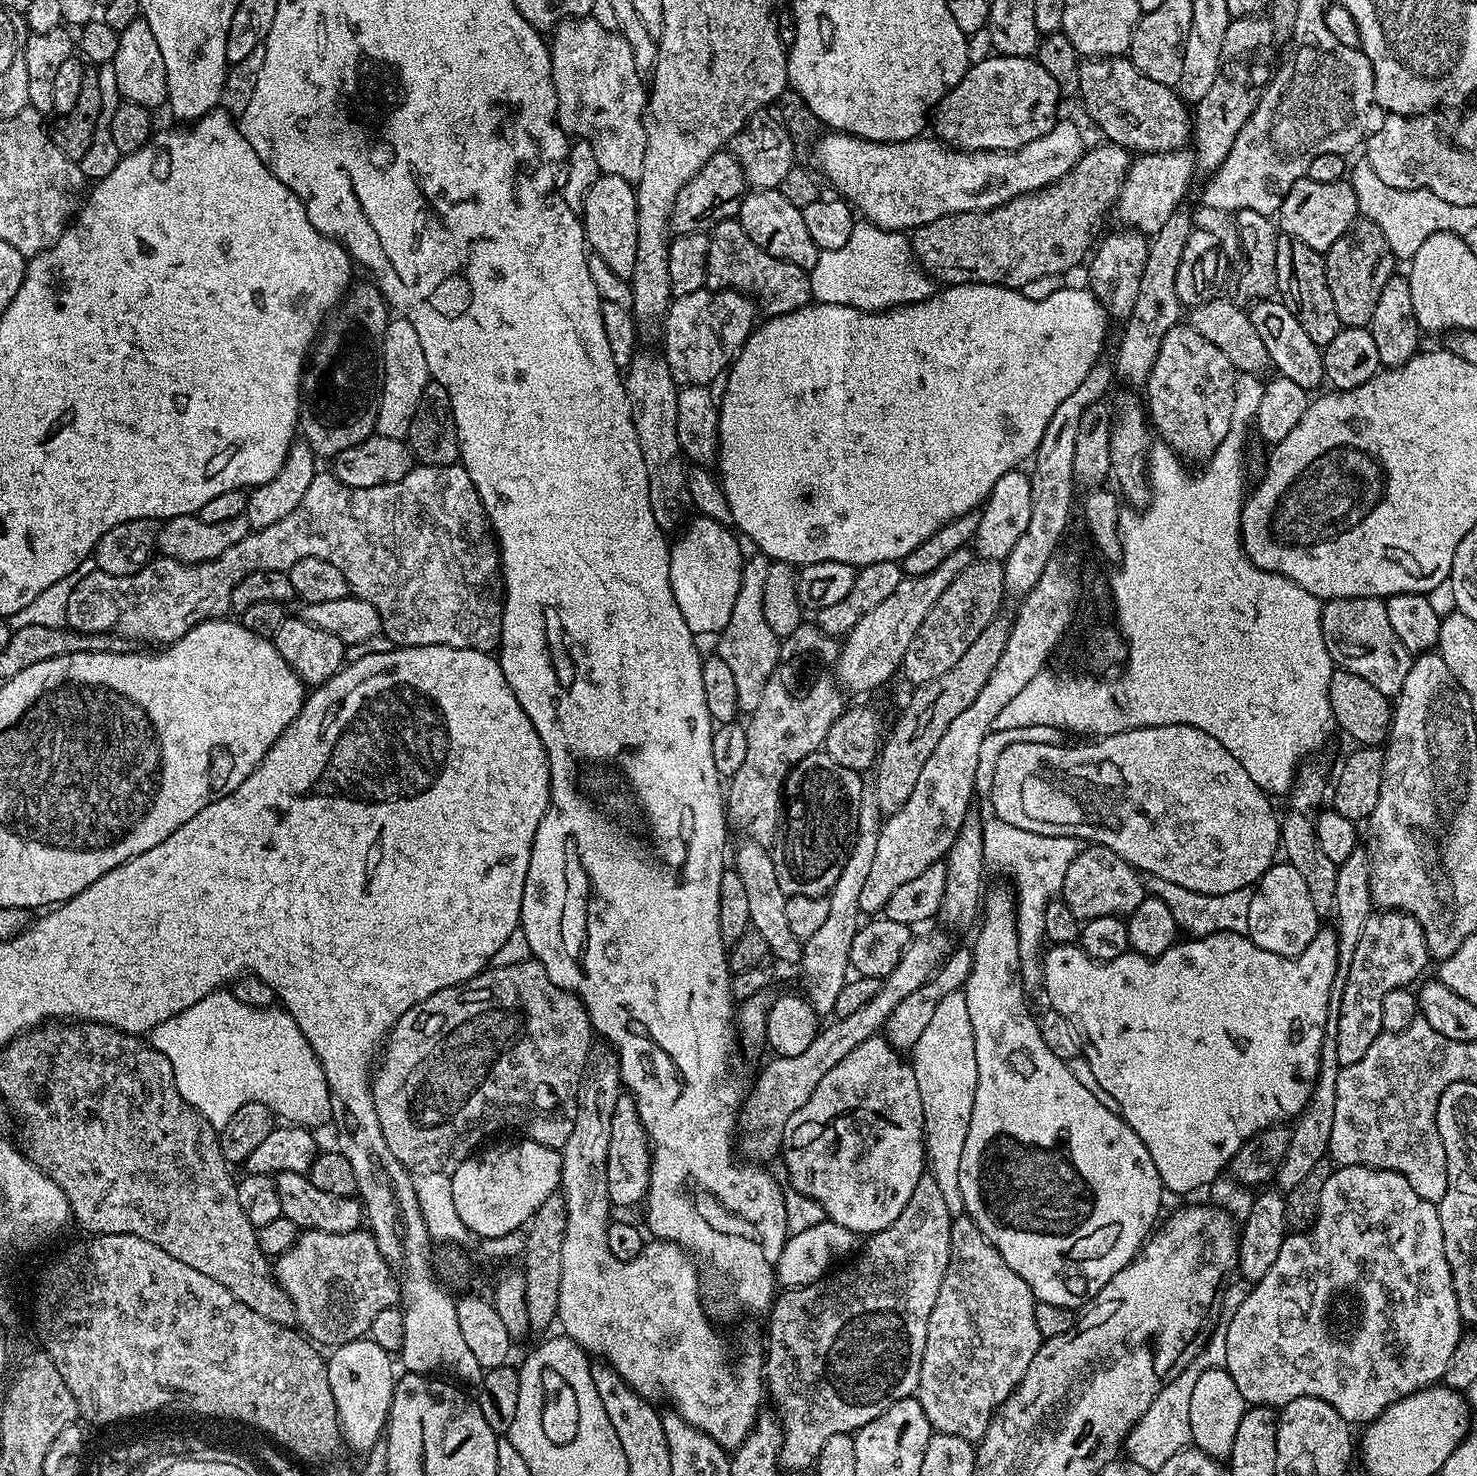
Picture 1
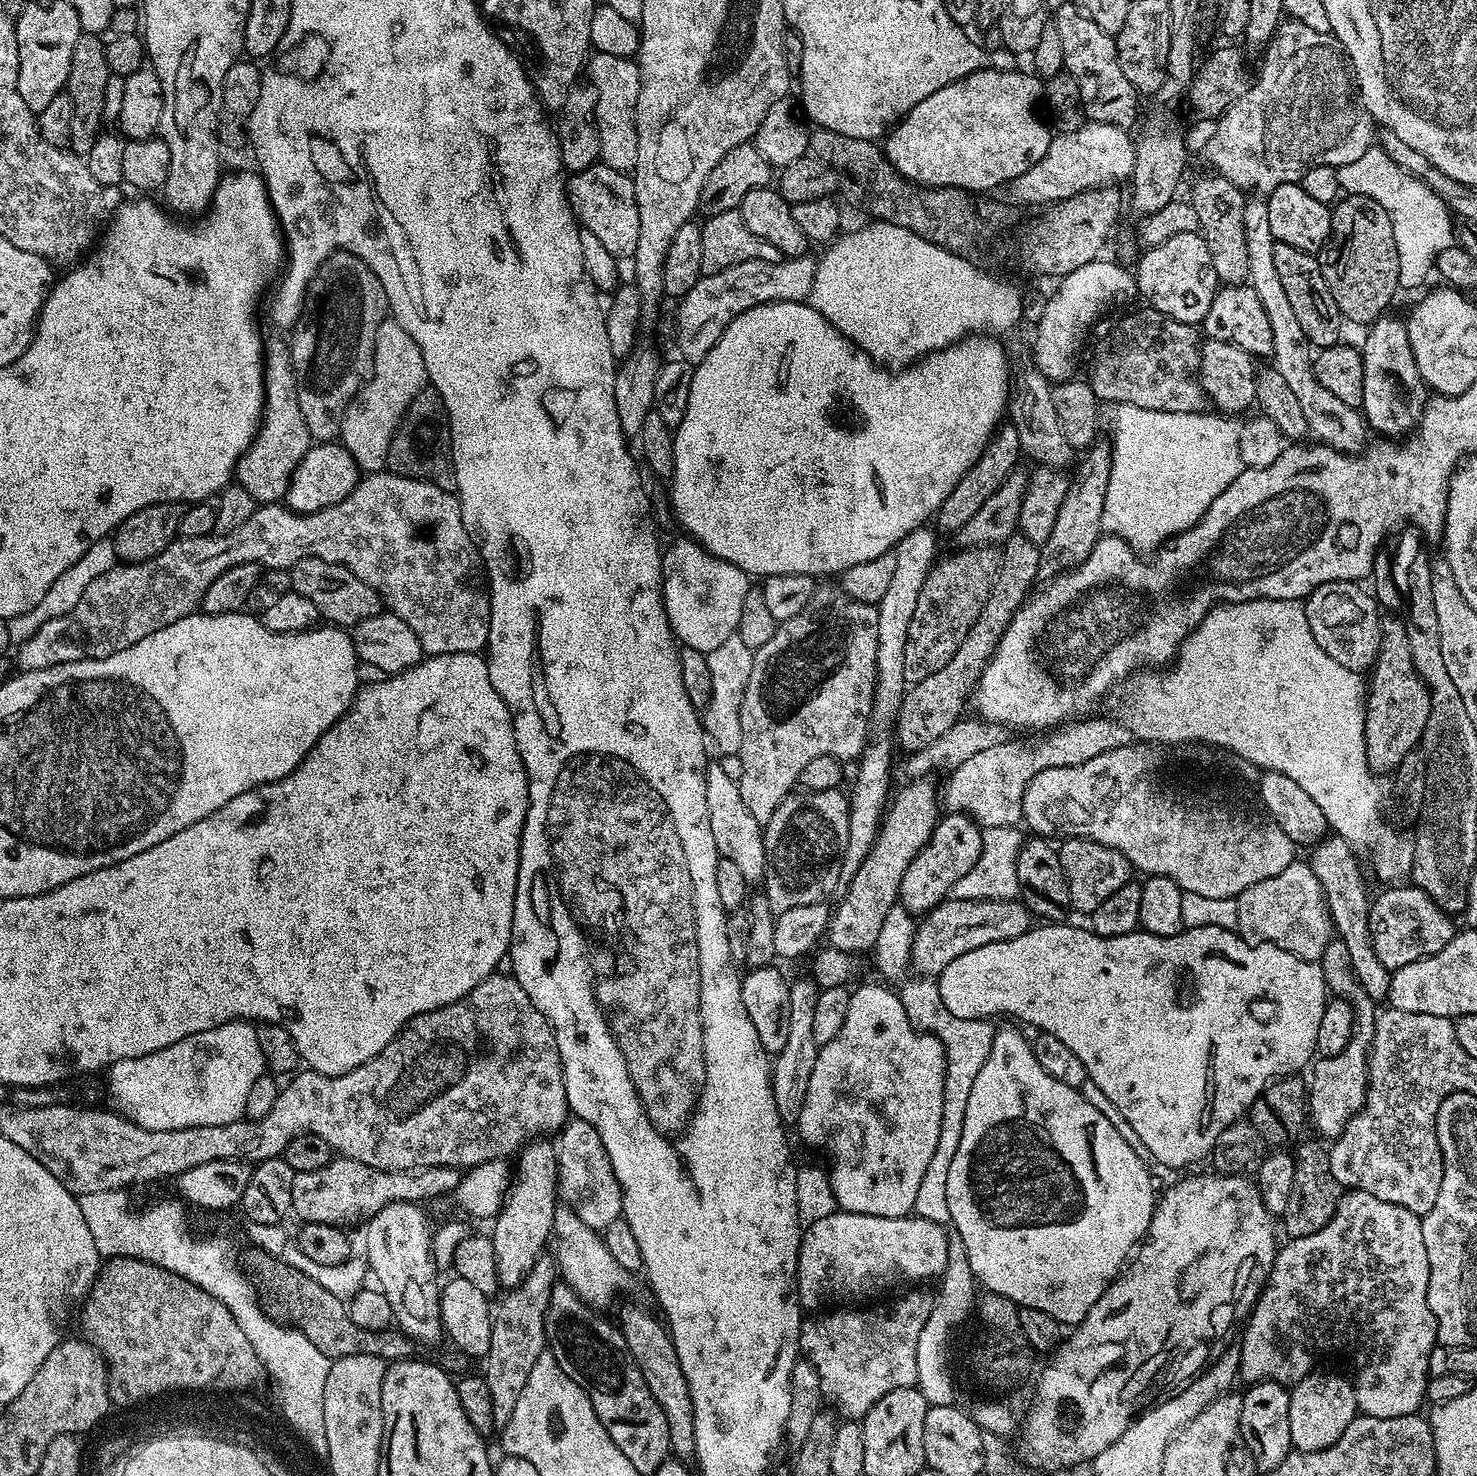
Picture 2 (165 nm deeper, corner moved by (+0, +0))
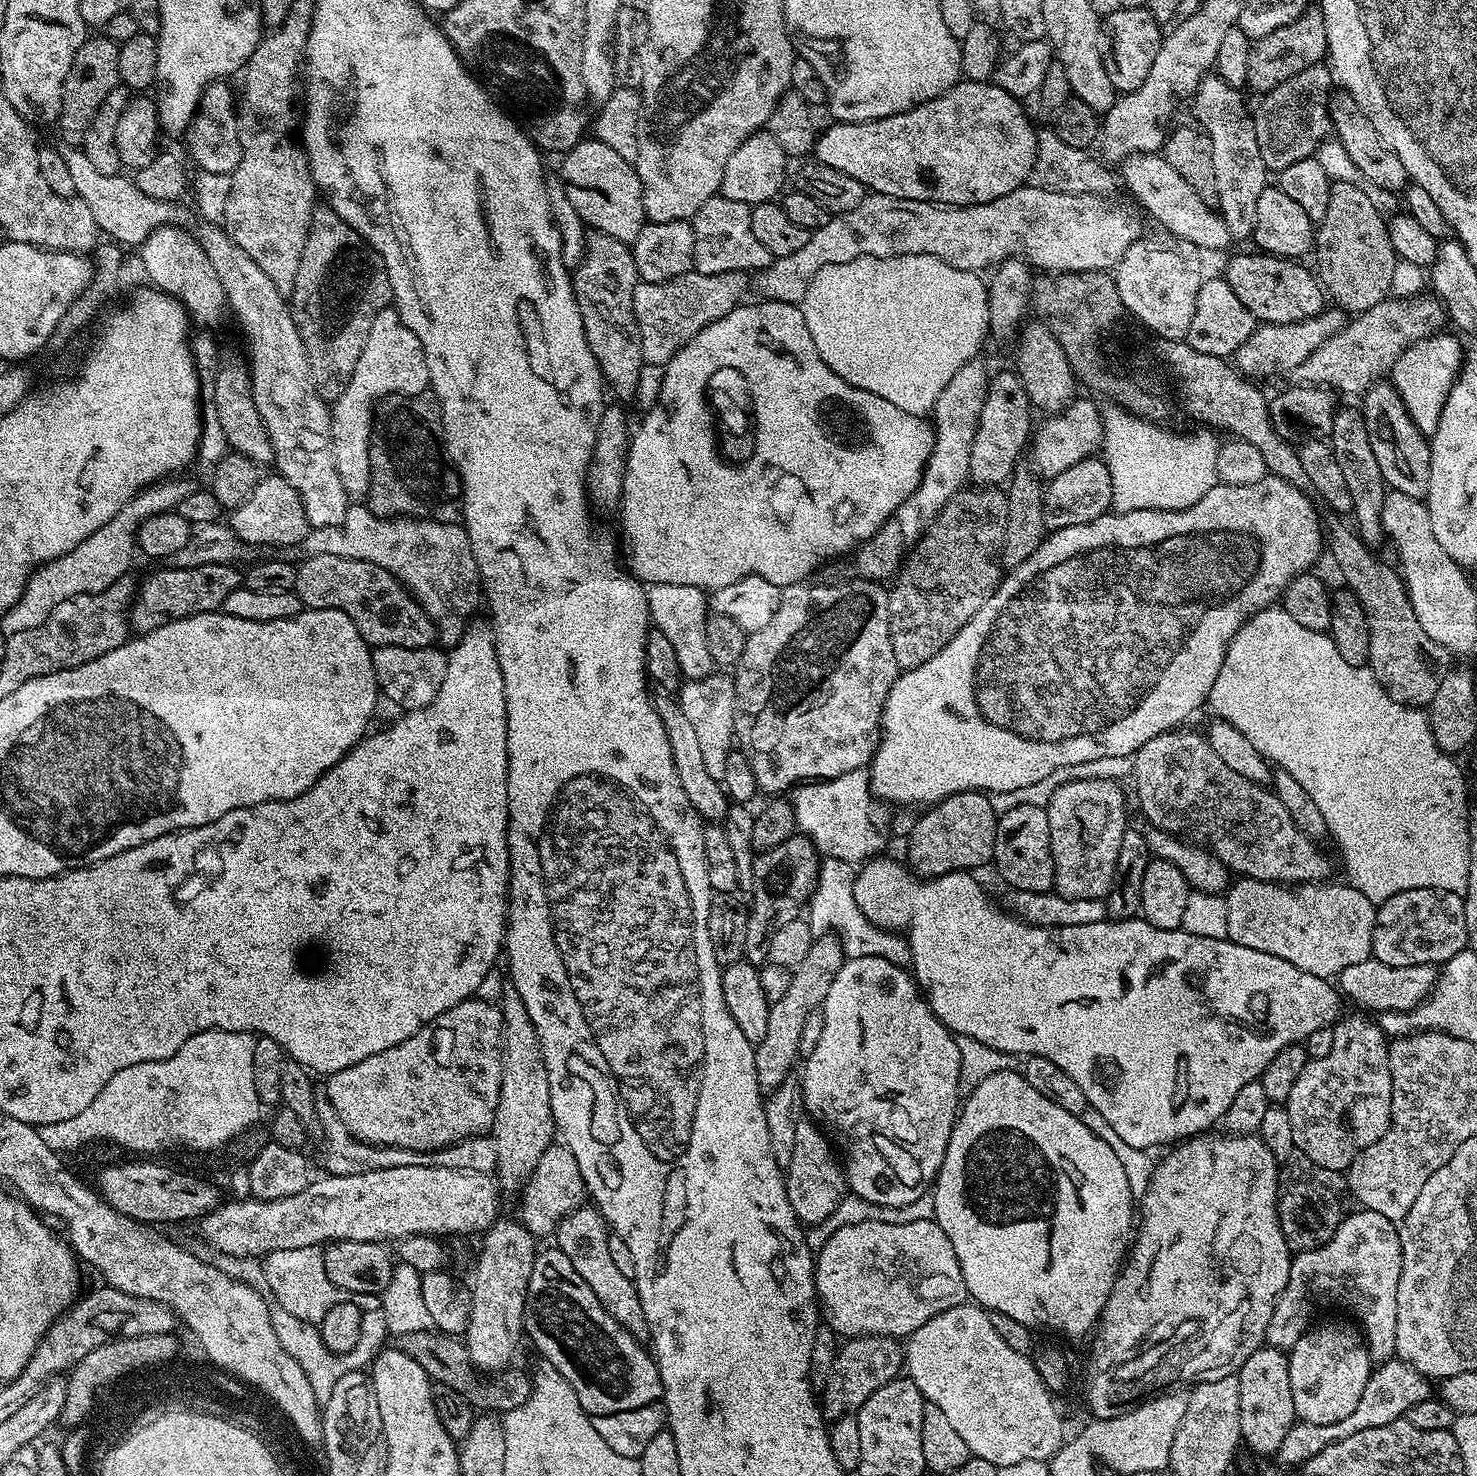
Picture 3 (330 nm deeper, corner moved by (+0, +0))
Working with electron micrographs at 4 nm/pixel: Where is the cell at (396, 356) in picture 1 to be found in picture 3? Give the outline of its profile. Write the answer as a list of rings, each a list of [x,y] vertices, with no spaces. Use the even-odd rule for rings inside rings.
[[[395,307],[384,308],[376,315],[374,322],[370,322],[370,334],[366,334],[366,346],[362,346],[362,354],[358,354],[354,374],[350,374],[346,390],[342,390],[330,408],[334,466],[338,466],[338,478],[342,478],[342,486],[349,497],[363,497],[370,486],[368,442],[374,409],[385,398],[418,396],[427,393],[429,388],[422,342],[418,342],[418,338],[414,338],[411,330],[400,321]]]

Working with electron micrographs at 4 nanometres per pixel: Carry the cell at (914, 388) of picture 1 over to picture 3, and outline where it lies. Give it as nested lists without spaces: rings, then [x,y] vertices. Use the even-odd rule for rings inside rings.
[[[761,299],[759,301],[760,304],[748,303],[741,303],[740,307],[730,310],[730,314],[718,318],[718,322],[706,326],[697,336],[690,338],[690,342],[686,342],[686,346],[682,346],[682,350],[678,350],[678,354],[674,354],[672,360],[663,365],[662,390],[658,394],[656,403],[645,411],[648,413],[645,414],[644,421],[637,428],[635,425],[634,431],[631,433],[628,442],[626,472],[624,474],[624,492],[620,495],[618,501],[618,513],[620,512],[620,528],[624,531],[625,538],[628,539],[628,556],[632,559],[630,571],[637,580],[645,585],[651,586],[674,582],[674,586],[698,586],[705,590],[715,590],[722,586],[730,586],[747,576],[761,576],[766,578],[766,582],[774,582],[781,586],[798,582],[816,571],[816,569],[825,567],[829,562],[840,558],[836,556],[842,555],[843,552],[849,551],[848,553],[851,553],[859,548],[884,523],[893,519],[898,506],[902,506],[904,499],[918,486],[918,482],[924,473],[926,462],[930,458],[930,450],[932,449],[931,423],[927,419],[915,416],[914,414],[906,414],[906,410],[898,410],[892,402],[886,402],[886,398],[878,398],[878,394],[870,394],[870,390],[858,390],[858,386],[850,386],[850,382],[838,378],[838,374],[834,374],[834,370],[830,370],[830,366],[826,366],[826,362],[822,362],[822,358],[814,346],[814,338],[810,338],[810,330],[806,330],[806,318],[802,318],[802,310],[799,306],[765,299]]]

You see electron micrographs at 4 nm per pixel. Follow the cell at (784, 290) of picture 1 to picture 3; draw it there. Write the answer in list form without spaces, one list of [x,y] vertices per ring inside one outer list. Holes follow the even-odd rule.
[[[722,195],[711,196],[692,217],[694,230],[694,262],[695,271],[702,274],[726,274],[742,272],[755,274],[761,268],[770,266],[773,256],[758,237],[754,235],[754,226],[750,226],[752,208],[746,202],[734,202],[734,198]]]

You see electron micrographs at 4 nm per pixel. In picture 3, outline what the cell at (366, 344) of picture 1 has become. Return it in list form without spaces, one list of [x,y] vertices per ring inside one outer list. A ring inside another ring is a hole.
[[[327,206],[313,208],[302,262],[298,262],[298,278],[294,278],[290,307],[302,346],[306,346],[316,393],[324,401],[335,402],[342,390],[346,390],[358,354],[362,354],[362,346],[366,346],[370,322],[392,303],[390,278],[378,253],[347,222],[338,218],[334,209]]]

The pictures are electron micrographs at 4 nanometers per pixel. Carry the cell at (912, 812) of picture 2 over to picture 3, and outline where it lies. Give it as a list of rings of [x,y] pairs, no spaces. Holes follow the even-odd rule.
[[[825,934],[813,939],[806,958],[802,958],[802,962],[798,962],[798,966],[791,969],[792,978],[786,994],[771,1003],[766,1038],[762,1038],[762,1042],[755,1045],[758,1082],[765,1093],[772,1093],[778,1086],[782,1086],[789,1079],[791,1072],[788,1071],[795,1066],[796,1060],[798,1064],[806,1018],[821,1011],[826,994],[830,994],[830,986],[845,959],[843,943],[835,935]]]

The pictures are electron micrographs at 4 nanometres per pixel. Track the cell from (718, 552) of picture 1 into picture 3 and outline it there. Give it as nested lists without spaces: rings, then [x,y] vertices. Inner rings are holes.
[[[674,582],[651,585],[648,588],[648,614],[651,627],[666,634],[666,639],[673,644],[684,680],[701,680],[712,675],[714,665],[710,658],[710,642],[706,640],[710,596],[705,589],[698,586],[674,586]]]

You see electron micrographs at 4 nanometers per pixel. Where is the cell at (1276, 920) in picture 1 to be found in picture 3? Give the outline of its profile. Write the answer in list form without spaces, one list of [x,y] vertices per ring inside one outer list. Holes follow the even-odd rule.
[[[1237,879],[1224,896],[1228,939],[1250,946],[1250,950],[1284,958],[1306,974],[1339,977],[1346,966],[1355,966],[1372,956],[1377,905],[1347,882],[1332,883],[1285,886]]]

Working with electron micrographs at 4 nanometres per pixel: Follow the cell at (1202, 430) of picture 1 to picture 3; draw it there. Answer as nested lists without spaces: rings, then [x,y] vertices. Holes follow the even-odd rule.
[[[1335,306],[1325,307],[1324,311],[1309,320],[1289,324],[1261,323],[1250,334],[1250,338],[1238,346],[1234,354],[1234,367],[1241,376],[1256,382],[1261,382],[1267,376],[1287,377],[1298,366],[1302,366],[1302,362],[1306,362],[1306,358],[1310,358],[1310,354],[1314,354],[1314,350],[1318,350],[1326,338],[1334,338],[1334,334],[1338,334],[1345,323],[1345,313]]]

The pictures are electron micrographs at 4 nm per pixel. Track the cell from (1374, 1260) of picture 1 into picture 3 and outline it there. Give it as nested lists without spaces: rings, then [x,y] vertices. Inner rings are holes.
[[[1374,1210],[1355,1211],[1345,1215],[1330,1242],[1292,1256],[1290,1278],[1286,1278],[1286,1286],[1263,1329],[1267,1347],[1291,1350],[1313,1323],[1316,1308],[1333,1304],[1336,1308],[1345,1308],[1357,1320],[1355,1323],[1362,1329],[1373,1361],[1383,1362],[1395,1353],[1398,1280],[1402,1278],[1400,1229],[1393,1220],[1382,1218],[1382,1214]]]

